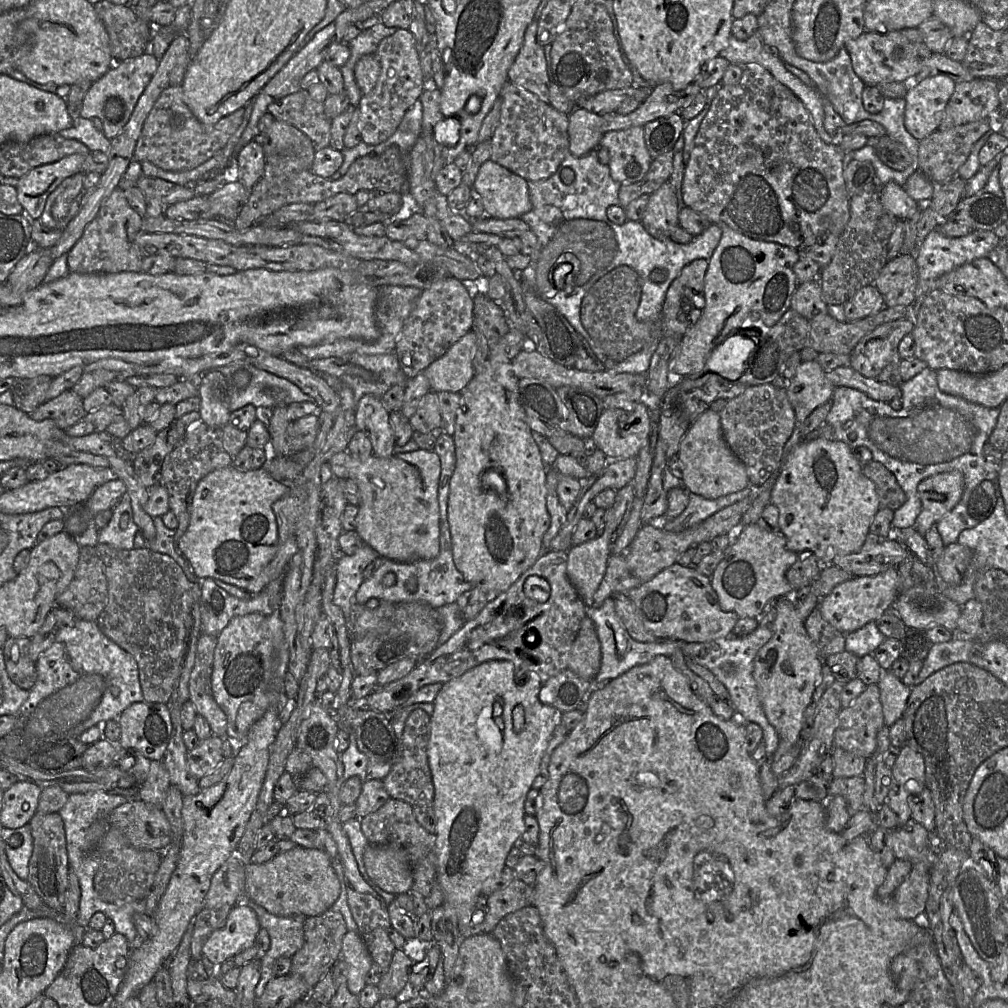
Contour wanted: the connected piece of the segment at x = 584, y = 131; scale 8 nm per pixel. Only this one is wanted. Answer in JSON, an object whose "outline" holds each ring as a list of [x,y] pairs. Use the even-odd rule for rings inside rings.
{"outline":[[[574,108],[569,114],[569,151],[582,157],[591,150],[599,148],[603,132],[604,117],[582,108]]]}

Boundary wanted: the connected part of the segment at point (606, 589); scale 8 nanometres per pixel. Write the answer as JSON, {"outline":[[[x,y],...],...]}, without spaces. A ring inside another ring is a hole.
{"outline":[[[611,553],[603,579],[594,594],[593,606],[600,607],[607,598],[617,593],[627,594],[629,590],[640,584],[640,580],[630,573],[625,554]]]}

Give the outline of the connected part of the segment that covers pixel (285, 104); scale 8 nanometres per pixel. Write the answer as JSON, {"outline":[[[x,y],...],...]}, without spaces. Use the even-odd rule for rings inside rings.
{"outline":[[[301,89],[270,103],[268,112],[307,135],[316,151],[330,145],[332,120],[325,114],[324,103],[315,101],[307,90]]]}

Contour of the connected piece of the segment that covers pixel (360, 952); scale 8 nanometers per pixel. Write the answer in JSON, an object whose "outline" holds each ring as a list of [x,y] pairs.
{"outline":[[[348,931],[342,941],[340,960],[348,966],[348,990],[358,995],[367,985],[366,975],[374,963],[358,931]]]}

